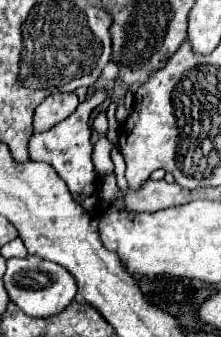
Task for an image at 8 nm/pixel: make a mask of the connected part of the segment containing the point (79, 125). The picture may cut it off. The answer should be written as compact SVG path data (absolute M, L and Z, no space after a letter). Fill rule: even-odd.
M105 89L95 91L89 99L79 103L75 113L71 113L59 125L49 129L47 133L33 133L31 139L29 139L29 157L33 161L45 161L53 169L57 169L57 173L67 181L67 187L69 187L69 191L71 191L71 195L73 195L73 199L77 203L81 203L81 199L79 199L81 193L85 193L87 189L95 189L97 191L97 185L99 185L99 179L97 179L97 173L95 173L95 165L91 161L93 143L91 143L89 117L91 117L93 109L97 109L105 99L107 99L107 91Z

